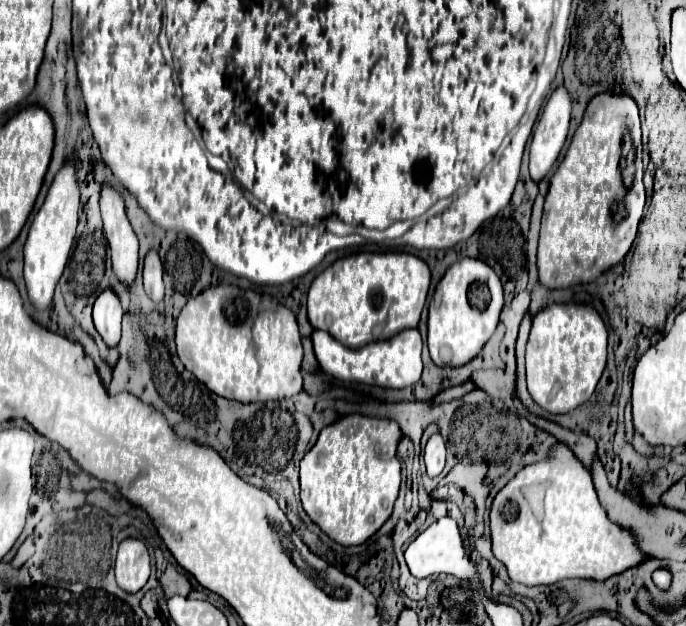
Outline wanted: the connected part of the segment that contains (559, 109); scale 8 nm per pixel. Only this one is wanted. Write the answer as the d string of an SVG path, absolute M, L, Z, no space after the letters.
M564 86L556 88L544 106L544 112L534 128L530 144L530 176L540 182L560 156L568 136L570 124L570 96Z

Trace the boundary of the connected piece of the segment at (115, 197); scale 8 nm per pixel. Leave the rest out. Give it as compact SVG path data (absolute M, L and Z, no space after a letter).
M108 184L102 188L100 210L104 220L104 236L112 254L112 270L118 280L130 288L138 274L138 238L126 218L122 196Z

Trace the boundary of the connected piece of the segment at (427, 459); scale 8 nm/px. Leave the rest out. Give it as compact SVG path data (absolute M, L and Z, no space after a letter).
M432 434L424 448L424 464L426 464L426 472L430 478L436 478L442 472L444 458L446 458L444 440L440 434Z

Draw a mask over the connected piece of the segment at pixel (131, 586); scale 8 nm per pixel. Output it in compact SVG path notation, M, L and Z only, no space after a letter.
M128 536L118 546L116 580L126 592L138 592L150 576L150 552L142 538Z

